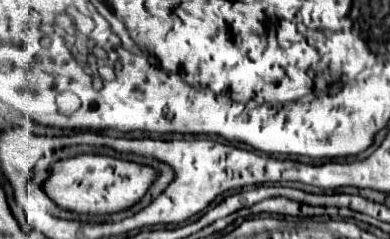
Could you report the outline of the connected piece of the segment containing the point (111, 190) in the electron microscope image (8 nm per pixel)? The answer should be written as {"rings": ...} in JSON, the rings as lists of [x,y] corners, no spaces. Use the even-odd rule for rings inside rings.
{"rings":[[[76,156],[52,166],[52,176],[46,180],[44,190],[64,210],[82,214],[112,214],[138,202],[146,194],[154,176],[154,170],[142,164],[108,156]]]}

